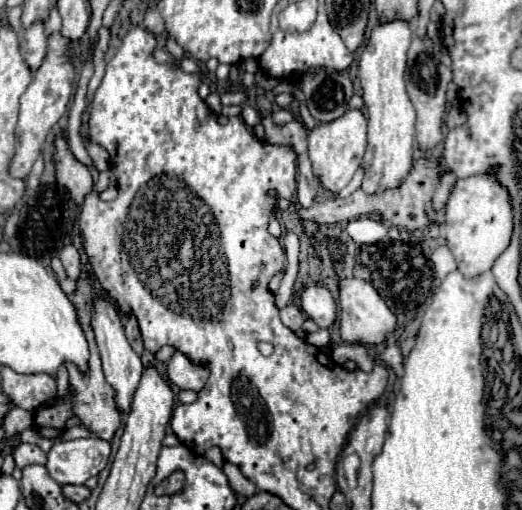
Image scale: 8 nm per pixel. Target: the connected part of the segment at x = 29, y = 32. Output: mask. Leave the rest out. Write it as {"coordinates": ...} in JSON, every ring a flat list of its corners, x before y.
{"coordinates":[[35,21,31,27,25,29,21,37,21,55,25,63,35,71,41,67,43,59,47,53,47,33,45,33,45,23]]}

